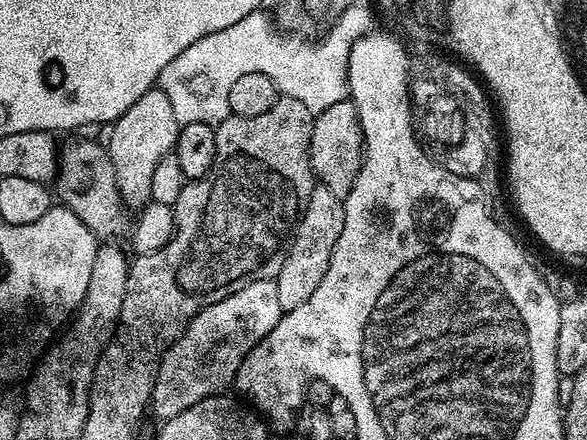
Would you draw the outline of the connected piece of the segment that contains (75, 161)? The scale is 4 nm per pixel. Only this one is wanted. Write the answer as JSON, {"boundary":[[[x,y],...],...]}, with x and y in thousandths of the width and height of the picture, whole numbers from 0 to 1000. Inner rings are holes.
{"boundary":[[[138,314],[133,323],[118,323],[102,334],[97,361],[94,441],[102,466],[128,482],[148,518],[167,536],[193,532],[213,505],[216,470],[206,457],[206,430],[199,425],[199,402],[186,361],[186,343],[177,330]]]}

